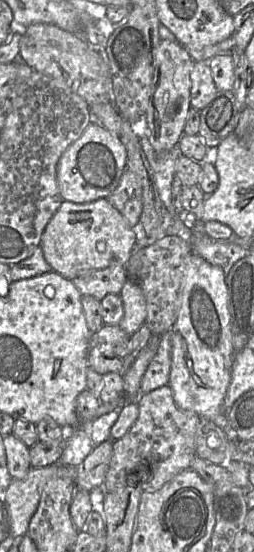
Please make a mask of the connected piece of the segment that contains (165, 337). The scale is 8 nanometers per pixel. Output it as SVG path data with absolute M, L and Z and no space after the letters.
M168 331L160 337L158 350L142 378L140 387L141 394L151 392L169 383L172 361L171 355L171 331Z

